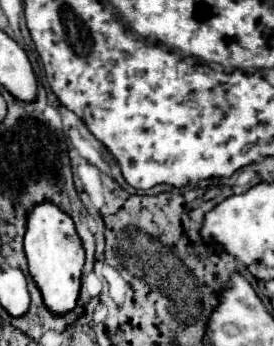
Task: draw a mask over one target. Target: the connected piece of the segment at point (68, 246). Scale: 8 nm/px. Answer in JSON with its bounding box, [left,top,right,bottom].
[23,201,85,313]

